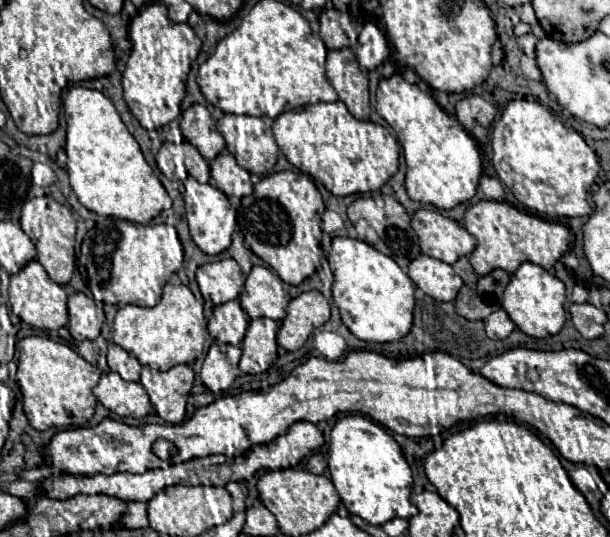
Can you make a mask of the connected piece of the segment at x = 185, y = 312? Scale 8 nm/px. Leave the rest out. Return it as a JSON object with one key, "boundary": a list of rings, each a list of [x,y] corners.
{"boundary":[[[166,283],[158,305],[124,305],[118,309],[112,339],[116,345],[132,353],[132,357],[136,357],[142,365],[148,365],[158,371],[168,371],[178,363],[194,363],[194,359],[202,355],[206,335],[207,320],[203,314],[203,303],[192,295],[186,285]]]}

